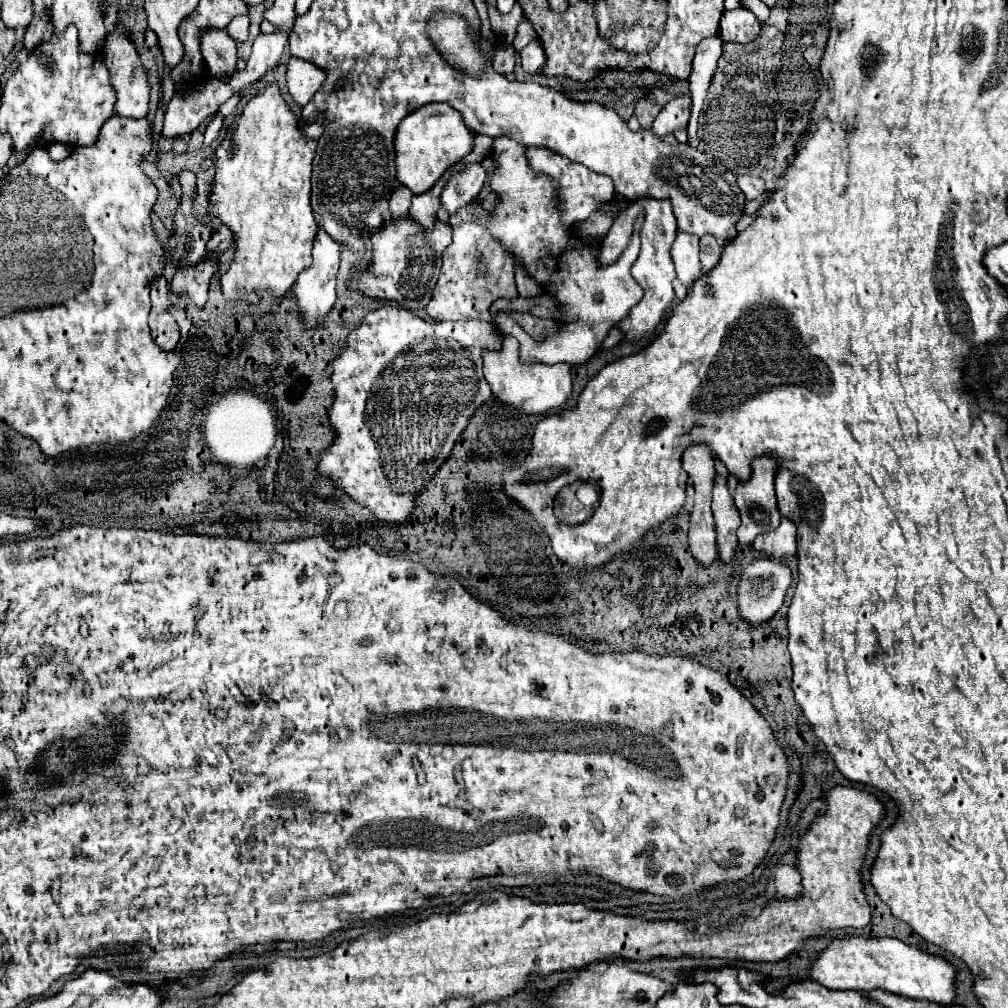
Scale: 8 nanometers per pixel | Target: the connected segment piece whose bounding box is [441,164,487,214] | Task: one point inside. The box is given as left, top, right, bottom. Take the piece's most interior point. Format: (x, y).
(462, 188)

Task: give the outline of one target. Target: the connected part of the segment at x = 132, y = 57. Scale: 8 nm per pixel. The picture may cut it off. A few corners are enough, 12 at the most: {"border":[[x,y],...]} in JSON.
{"border":[[117,24],[105,40],[115,112],[149,114],[149,72]]}

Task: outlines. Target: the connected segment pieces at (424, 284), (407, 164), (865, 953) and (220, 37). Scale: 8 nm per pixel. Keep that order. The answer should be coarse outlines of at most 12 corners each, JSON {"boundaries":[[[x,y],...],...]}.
{"boundaries":[[[409,214],[371,234],[347,288],[423,310],[451,226]],[[427,104],[403,118],[397,180],[413,194],[469,154],[459,112]],[[897,938],[833,940],[811,962],[831,990],[953,1006],[957,970]],[[225,30],[201,34],[211,76],[231,74],[237,46]]]}

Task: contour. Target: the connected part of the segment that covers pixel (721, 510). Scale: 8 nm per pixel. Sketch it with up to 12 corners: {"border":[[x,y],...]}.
{"border":[[715,474],[713,518],[723,562],[737,550],[739,510],[727,476]]}

